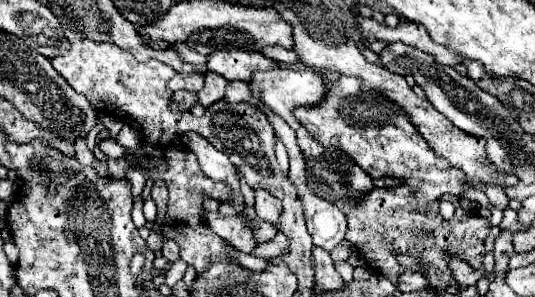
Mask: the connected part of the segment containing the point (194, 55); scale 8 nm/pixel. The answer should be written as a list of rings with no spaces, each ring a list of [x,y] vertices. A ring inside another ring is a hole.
[[[174,43],[171,44],[170,47],[172,49],[176,49],[176,51],[180,51],[180,55],[188,61],[188,63],[192,63],[195,65],[203,65],[207,62],[207,56],[198,53],[198,51],[192,51],[188,45],[184,45],[184,43]]]

